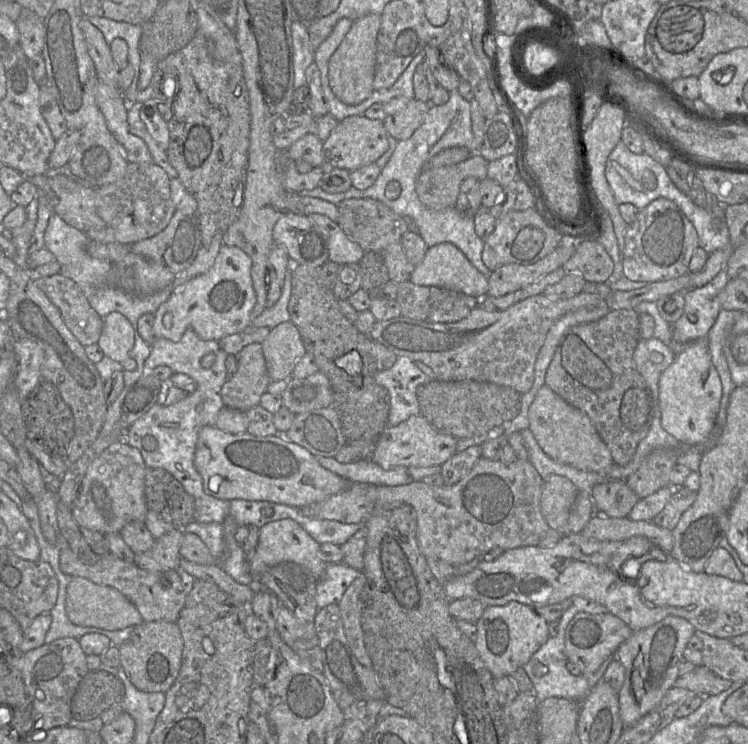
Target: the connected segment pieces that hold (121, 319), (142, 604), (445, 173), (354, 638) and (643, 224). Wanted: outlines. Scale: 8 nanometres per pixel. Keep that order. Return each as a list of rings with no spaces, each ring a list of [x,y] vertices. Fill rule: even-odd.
[[[110,313],[103,319],[97,345],[104,356],[120,363],[125,371],[136,369],[136,361],[129,357],[134,346],[134,330],[122,314]]]
[[[59,528],[57,545],[60,549],[59,566],[64,574],[72,577],[82,577],[97,585],[116,589],[137,608],[145,622],[177,621],[186,599],[177,570],[157,572],[143,570],[135,563],[126,562],[110,553],[93,565],[86,565],[77,558],[65,539],[59,535]]]
[[[473,153],[463,162],[451,166],[423,169],[416,180],[416,193],[419,200],[428,208],[442,210],[455,207],[460,185],[467,177],[475,177],[479,181],[487,178],[488,161],[479,153]]]
[[[363,573],[349,586],[338,606],[340,608],[344,633],[349,646],[365,667],[371,668],[372,662],[364,643],[364,632],[361,624],[361,594],[366,578]]]
[[[660,197],[641,209],[625,231],[623,273],[631,281],[647,284],[681,277],[689,272],[689,263],[699,238],[693,223],[673,201]]]

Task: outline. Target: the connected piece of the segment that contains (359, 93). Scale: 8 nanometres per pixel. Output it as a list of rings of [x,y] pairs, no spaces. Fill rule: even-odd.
[[[368,14],[353,22],[350,31],[329,61],[329,84],[334,95],[347,105],[358,105],[374,91],[377,37],[381,15]]]

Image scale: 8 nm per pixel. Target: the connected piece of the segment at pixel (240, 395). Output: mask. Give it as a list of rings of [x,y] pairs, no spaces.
[[[247,345],[239,352],[237,371],[222,386],[224,406],[247,412],[259,405],[270,381],[262,345]]]

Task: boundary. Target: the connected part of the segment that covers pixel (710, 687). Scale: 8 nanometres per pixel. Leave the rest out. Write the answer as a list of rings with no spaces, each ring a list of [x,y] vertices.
[[[700,665],[691,672],[679,676],[674,687],[689,689],[700,696],[710,696],[727,690],[732,683],[731,680],[724,679],[704,665]]]

